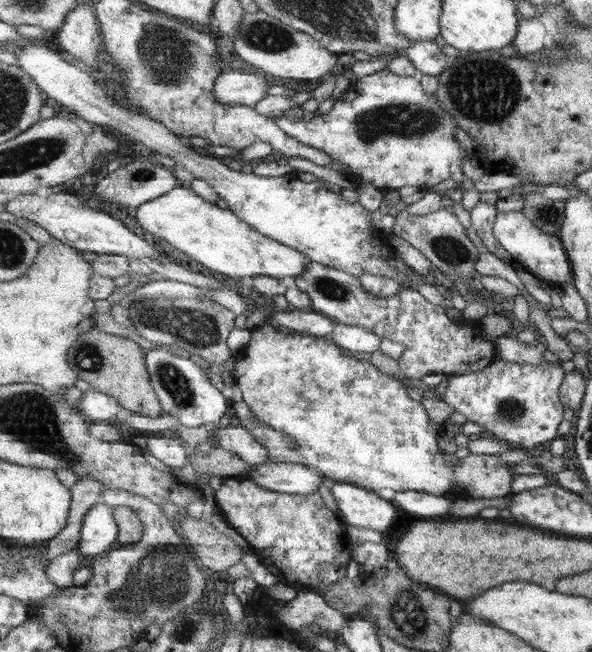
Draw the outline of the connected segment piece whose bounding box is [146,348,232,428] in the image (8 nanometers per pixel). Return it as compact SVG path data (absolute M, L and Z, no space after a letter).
M157 348L146 354L146 363L164 412L184 426L200 428L205 424L218 423L232 407L231 401L223 396L223 392L211 384L209 374L205 374L203 368L189 357L176 356L163 348Z

